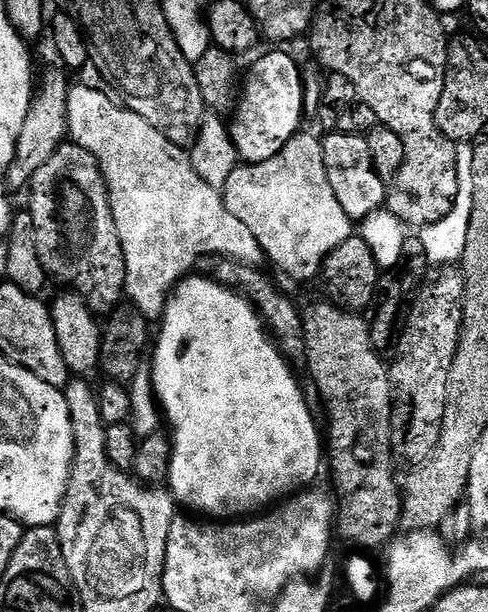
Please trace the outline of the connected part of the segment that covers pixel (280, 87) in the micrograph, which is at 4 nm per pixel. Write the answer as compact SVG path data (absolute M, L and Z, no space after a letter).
M284 49L264 55L249 71L242 83L242 94L234 108L236 120L231 120L230 134L237 156L245 164L270 161L301 130L300 118L305 118L304 77L299 67Z

